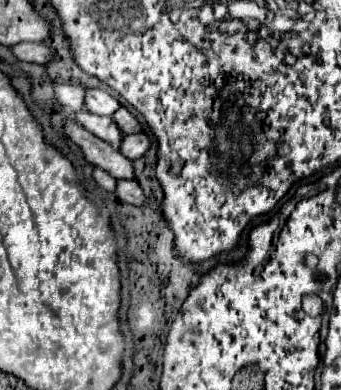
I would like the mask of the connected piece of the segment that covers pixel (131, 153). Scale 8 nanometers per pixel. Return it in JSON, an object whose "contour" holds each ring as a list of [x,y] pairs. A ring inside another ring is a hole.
{"contour":[[[130,134],[130,136],[124,136],[122,138],[122,144],[120,144],[120,152],[128,158],[128,160],[134,160],[134,158],[140,158],[144,156],[144,152],[148,150],[150,146],[150,138],[146,134]]]}

